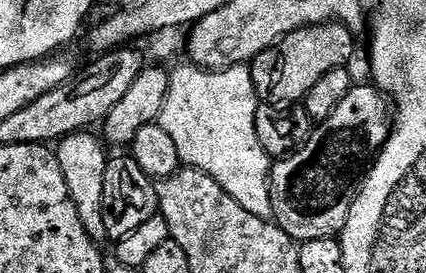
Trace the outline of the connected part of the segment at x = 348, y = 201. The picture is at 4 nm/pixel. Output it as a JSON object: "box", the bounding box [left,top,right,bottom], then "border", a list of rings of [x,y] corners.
{"box":[268,83,390,243],"border":[[[368,83],[353,84],[346,99],[334,107],[334,115],[319,122],[300,148],[271,166],[268,186],[275,224],[297,243],[339,238],[376,154],[388,142],[389,132],[390,105],[384,94]]]}

